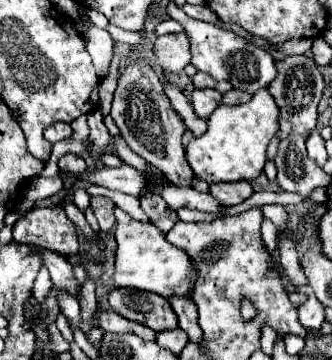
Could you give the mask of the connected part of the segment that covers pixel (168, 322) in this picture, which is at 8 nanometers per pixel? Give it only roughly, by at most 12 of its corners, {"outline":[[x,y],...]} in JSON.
{"outline":[[111,290],[109,304],[155,332],[177,328],[159,294]]}

